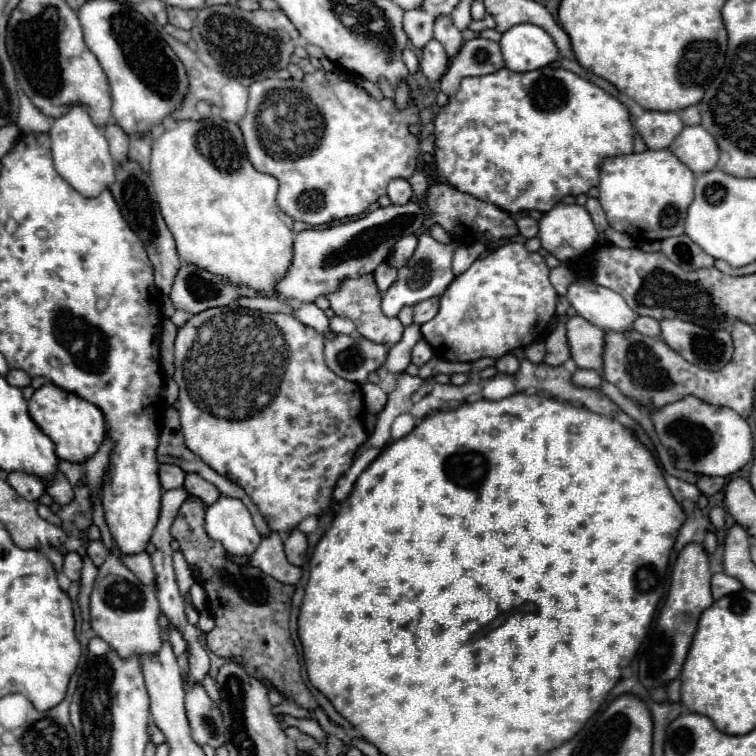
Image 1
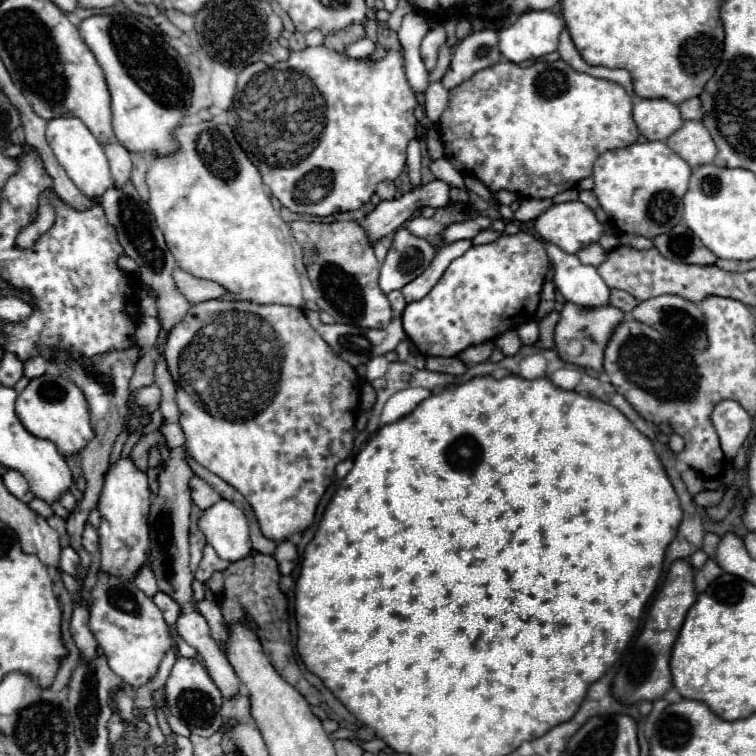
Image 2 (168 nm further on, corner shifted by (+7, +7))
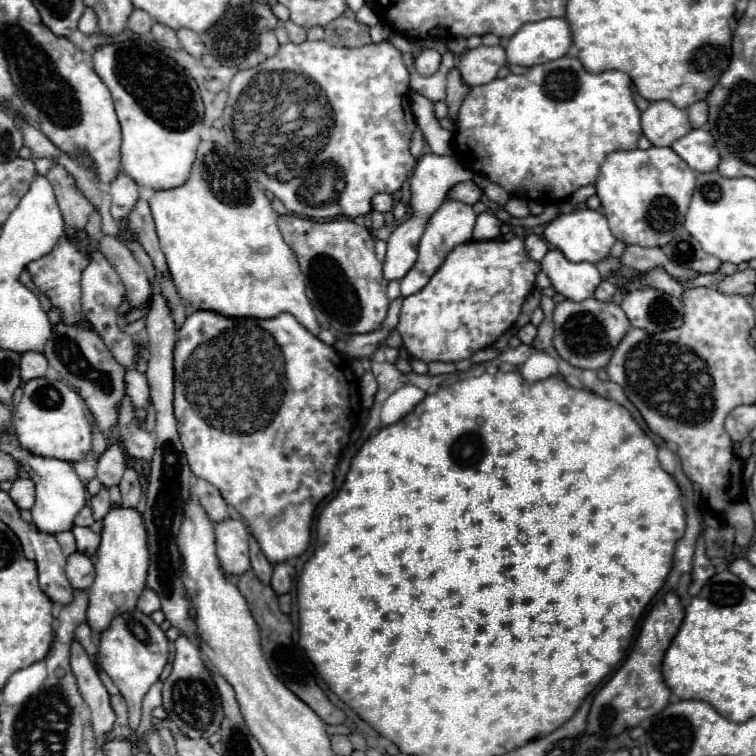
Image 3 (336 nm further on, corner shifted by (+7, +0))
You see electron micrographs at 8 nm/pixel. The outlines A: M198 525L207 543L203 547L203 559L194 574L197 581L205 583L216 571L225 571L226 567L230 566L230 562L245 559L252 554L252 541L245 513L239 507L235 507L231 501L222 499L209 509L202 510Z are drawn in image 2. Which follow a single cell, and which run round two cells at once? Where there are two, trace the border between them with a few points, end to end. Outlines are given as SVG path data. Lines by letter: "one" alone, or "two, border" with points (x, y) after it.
A: two, border (207, 543), (218, 556), (229, 562)

